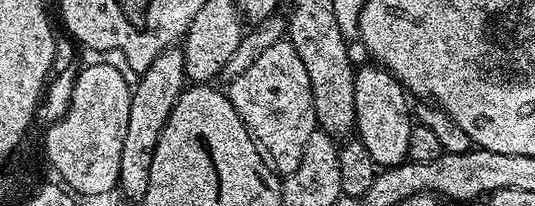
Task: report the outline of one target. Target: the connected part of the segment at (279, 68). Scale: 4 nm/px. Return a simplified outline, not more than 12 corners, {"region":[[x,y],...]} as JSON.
{"region":[[291,42],[270,44],[227,83],[277,175],[318,127],[310,76]]}

